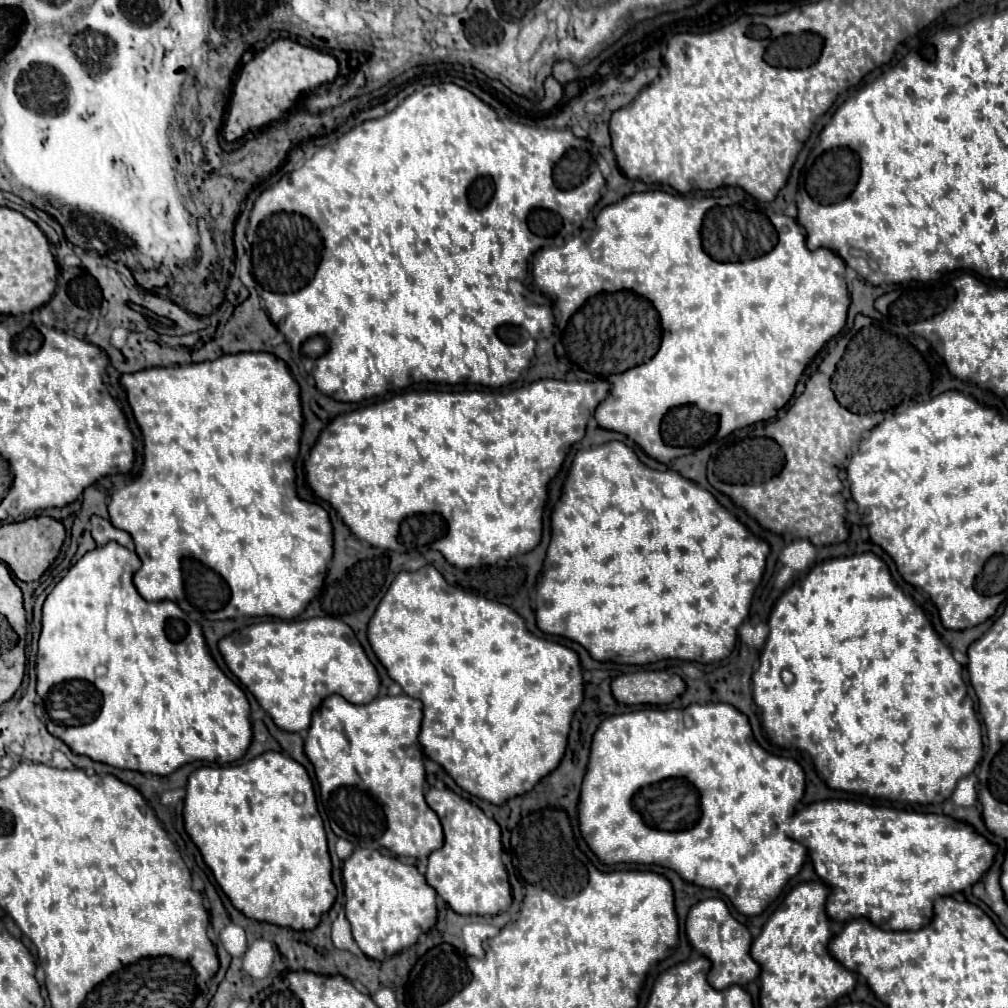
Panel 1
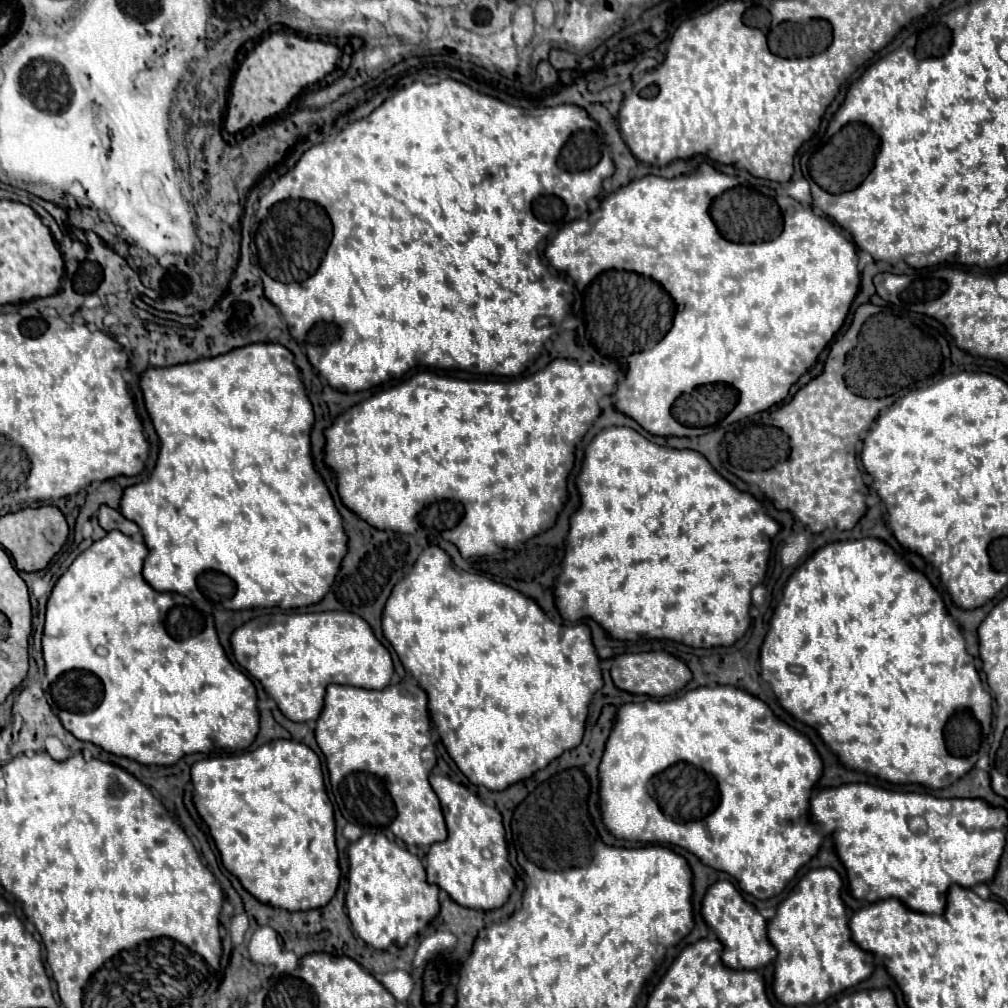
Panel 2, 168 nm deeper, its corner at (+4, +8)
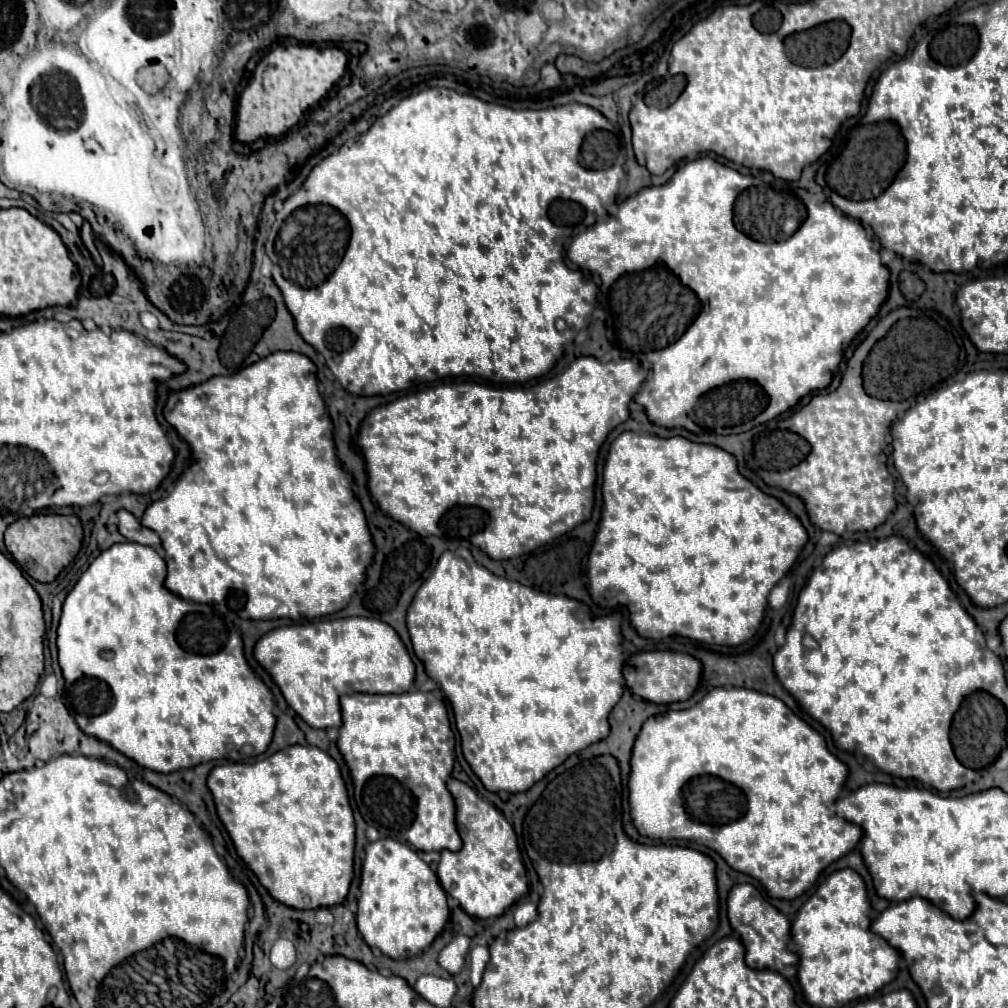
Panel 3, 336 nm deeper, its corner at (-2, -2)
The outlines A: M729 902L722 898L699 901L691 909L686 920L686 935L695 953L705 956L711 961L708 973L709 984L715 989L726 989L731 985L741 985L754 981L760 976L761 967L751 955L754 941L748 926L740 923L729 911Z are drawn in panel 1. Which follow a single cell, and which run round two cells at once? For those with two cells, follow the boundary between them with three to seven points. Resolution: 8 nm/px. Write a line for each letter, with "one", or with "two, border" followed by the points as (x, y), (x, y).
A: one

